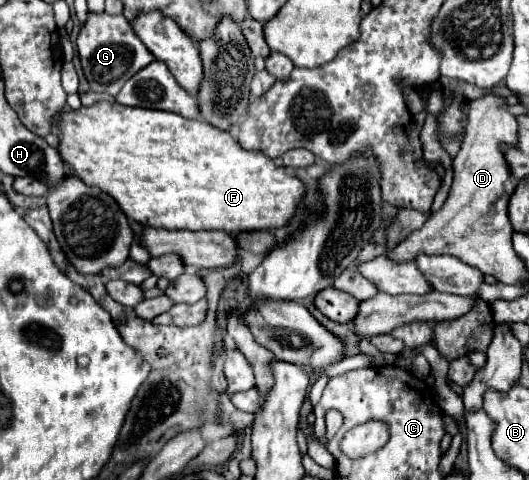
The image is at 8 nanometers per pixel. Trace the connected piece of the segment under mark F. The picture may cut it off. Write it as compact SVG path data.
M97 101L91 107L81 105L75 111L63 111L57 117L57 127L57 151L63 163L71 165L85 185L99 187L111 195L129 219L145 227L207 229L231 235L241 231L275 229L289 223L295 205L305 195L303 183L295 175L289 175L283 165L263 157L263 153L243 149L229 131L213 129L197 119L183 119L177 113Z

